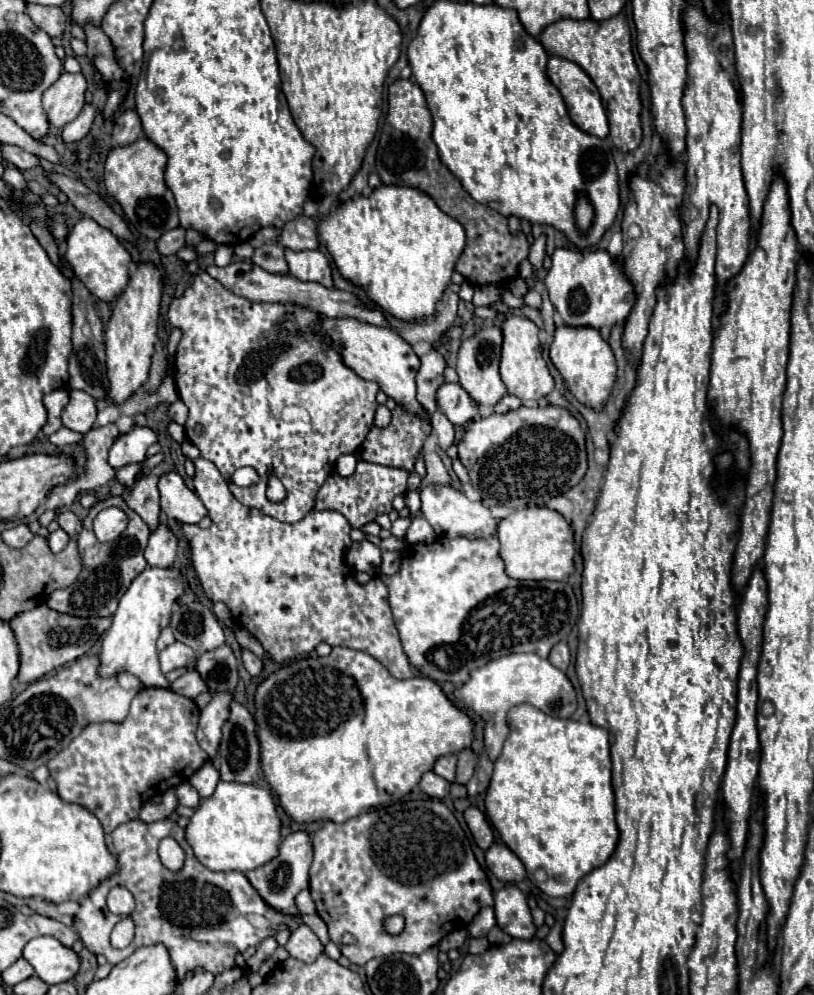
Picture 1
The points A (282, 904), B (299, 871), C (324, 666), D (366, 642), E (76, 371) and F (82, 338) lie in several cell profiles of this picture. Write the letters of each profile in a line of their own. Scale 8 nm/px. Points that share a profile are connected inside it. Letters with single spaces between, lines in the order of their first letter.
A B
C
D
E F

